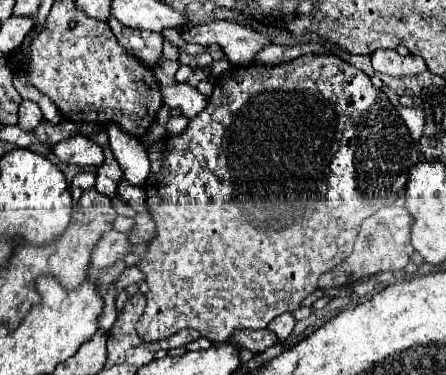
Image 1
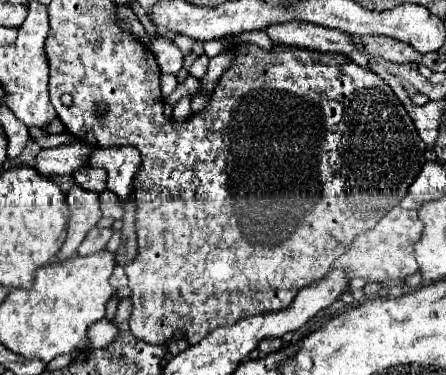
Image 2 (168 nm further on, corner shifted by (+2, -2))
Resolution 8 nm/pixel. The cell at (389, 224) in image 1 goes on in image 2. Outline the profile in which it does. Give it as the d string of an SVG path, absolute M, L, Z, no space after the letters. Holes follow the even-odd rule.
M400 206L392 208L378 224L376 228L362 232L346 254L342 254L332 268L348 268L350 278L368 278L370 282L386 282L394 278L408 278L416 274L418 264L414 258L414 244L420 240L422 234L422 220L418 218L416 210L404 210Z

